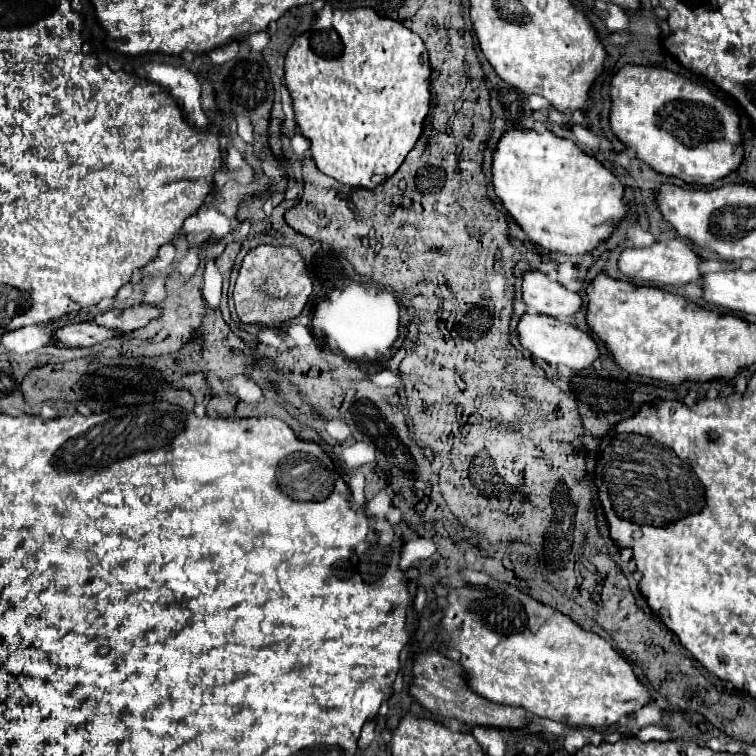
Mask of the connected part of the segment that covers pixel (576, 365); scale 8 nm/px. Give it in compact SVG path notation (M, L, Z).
M525 313L517 323L517 337L525 351L529 351L535 359L543 359L551 365L567 365L571 369L585 369L599 357L597 341L589 333L583 333L577 327L563 323L551 315L547 317L547 315Z

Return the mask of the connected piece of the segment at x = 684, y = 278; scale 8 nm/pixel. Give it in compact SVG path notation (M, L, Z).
M669 239L669 243L657 241L649 247L641 247L641 249L637 249L637 247L625 249L617 261L617 267L623 275L627 275L631 279L639 279L639 281L653 283L659 287L685 285L691 281L699 281L699 277L701 277L697 253L687 243L683 243L681 239Z

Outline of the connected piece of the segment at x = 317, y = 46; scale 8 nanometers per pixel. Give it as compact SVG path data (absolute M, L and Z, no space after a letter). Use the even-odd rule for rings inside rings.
M329 3L315 15L315 23L311 25L311 29L303 31L303 35L297 35L295 41L291 43L287 55L285 55L285 85L289 89L291 101L293 101L293 113L295 113L295 121L301 129L301 135L305 139L309 139L311 143L311 157L317 165L317 169L333 179L337 179L343 185L351 185L351 187L363 187L363 189L375 189L377 185L381 185L387 177L391 177L399 165L403 163L403 159L407 157L407 153L411 151L411 147L415 145L415 141L421 135L421 127L423 127L423 119L429 111L429 75L431 75L431 67L429 67L429 59L427 59L427 49L421 41L421 37L417 33L413 33L411 29L403 27L399 21L389 19L389 17L379 17L371 7L363 7L363 9L335 9Z

